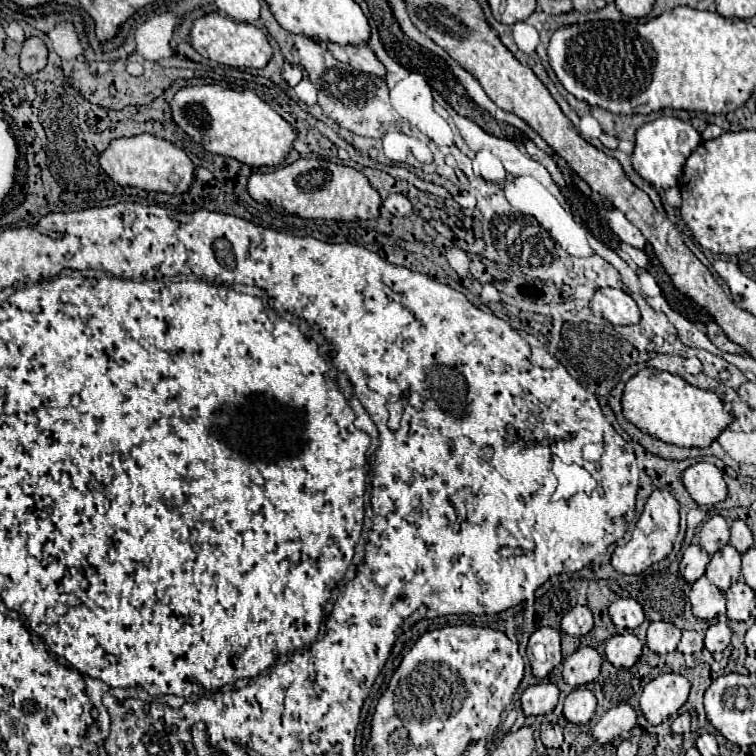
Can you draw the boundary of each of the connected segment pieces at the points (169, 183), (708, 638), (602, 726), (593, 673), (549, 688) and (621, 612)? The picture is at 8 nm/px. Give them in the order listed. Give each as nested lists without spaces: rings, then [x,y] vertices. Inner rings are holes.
[[[143,133],[135,137],[113,139],[109,147],[99,155],[99,165],[103,171],[119,185],[139,187],[145,191],[161,191],[161,193],[185,193],[193,181],[195,165],[185,155],[183,149],[175,147],[165,139],[157,139],[155,135]]]
[[[713,623],[709,625],[707,633],[705,633],[705,647],[715,653],[715,651],[725,651],[727,645],[731,643],[731,629],[727,623]]]
[[[621,703],[609,709],[601,721],[593,727],[593,737],[597,743],[609,743],[617,739],[621,733],[631,731],[637,725],[637,711],[629,703]]]
[[[581,647],[563,661],[563,679],[571,687],[585,685],[599,677],[601,655],[593,647]]]
[[[543,681],[537,685],[531,685],[521,695],[521,707],[525,715],[541,715],[551,713],[559,699],[559,687],[551,681]]]
[[[631,597],[611,603],[609,615],[611,615],[617,629],[635,629],[645,621],[643,607]]]

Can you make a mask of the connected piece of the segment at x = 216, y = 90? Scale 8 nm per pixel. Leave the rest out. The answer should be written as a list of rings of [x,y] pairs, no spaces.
[[[193,85],[181,89],[173,101],[175,123],[211,153],[233,157],[249,167],[277,167],[293,149],[297,131],[253,91],[233,91],[221,85]]]

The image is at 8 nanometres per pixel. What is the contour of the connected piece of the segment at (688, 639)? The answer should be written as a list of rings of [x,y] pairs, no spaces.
[[[682,634],[677,650],[682,654],[697,655],[704,649],[704,638],[699,634]]]

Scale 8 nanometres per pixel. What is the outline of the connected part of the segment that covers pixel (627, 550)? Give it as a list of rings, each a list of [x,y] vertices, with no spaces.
[[[655,489],[645,503],[645,509],[633,529],[631,541],[613,551],[611,565],[615,567],[615,571],[619,571],[623,575],[639,575],[641,571],[645,571],[653,563],[659,563],[661,559],[665,559],[671,553],[677,531],[679,531],[679,503],[677,503],[677,499],[669,491]]]

